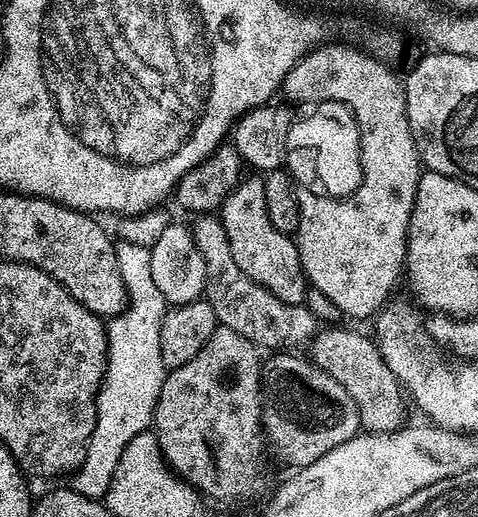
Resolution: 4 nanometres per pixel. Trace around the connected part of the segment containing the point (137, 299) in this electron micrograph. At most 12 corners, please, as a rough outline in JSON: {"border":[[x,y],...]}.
{"border":[[119,243],[128,303],[106,324],[106,377],[74,491],[105,497],[153,425],[168,305],[150,249]]}

